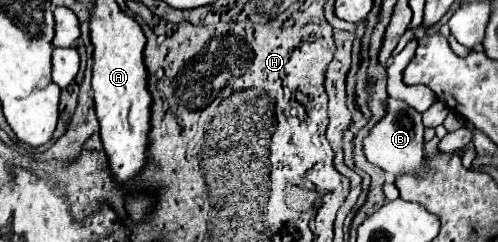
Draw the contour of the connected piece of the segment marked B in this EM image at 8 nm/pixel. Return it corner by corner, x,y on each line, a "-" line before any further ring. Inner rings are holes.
390,98
386,100
386,114
382,120
378,120
370,134
362,140
364,156
370,164
380,166
384,172
390,176
400,176
400,174
418,174
422,172
424,164
424,126
422,123
422,114
408,106
402,100

